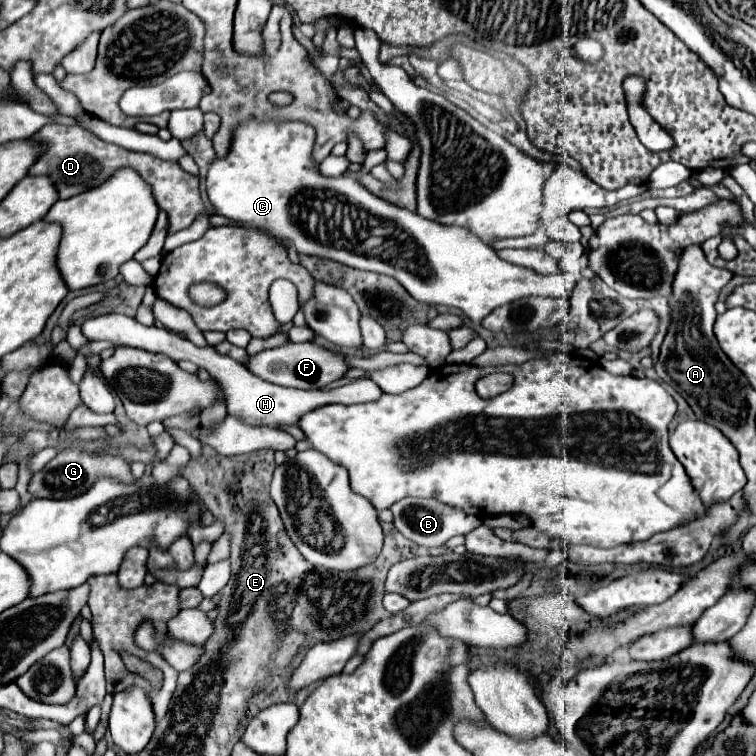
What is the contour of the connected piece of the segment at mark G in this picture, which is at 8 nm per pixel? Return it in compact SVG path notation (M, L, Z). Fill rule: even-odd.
M66 448L58 452L56 458L52 458L42 470L34 472L28 484L28 492L36 498L72 498L78 494L84 494L98 478L112 476L122 482L134 482L134 476L130 472L130 464L122 456L110 456L110 454L88 454L80 448Z

